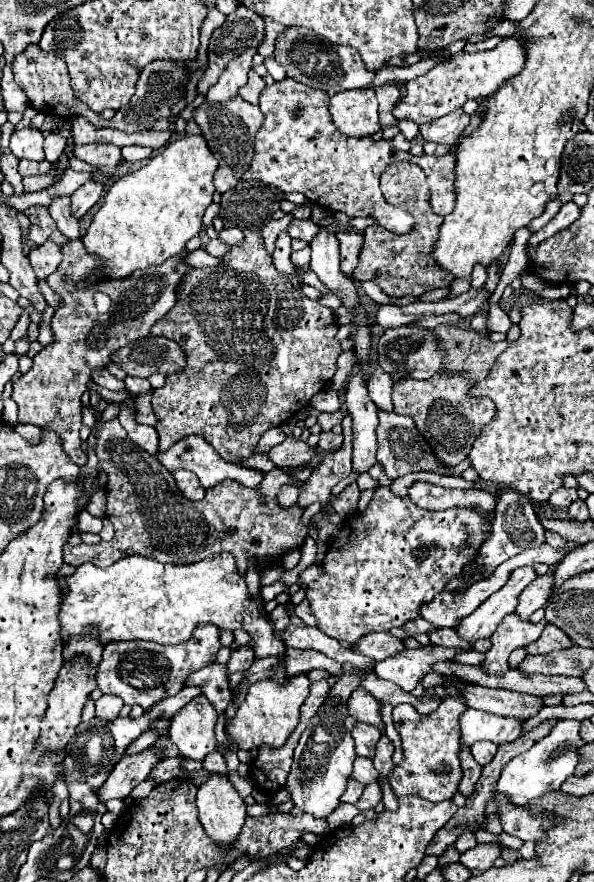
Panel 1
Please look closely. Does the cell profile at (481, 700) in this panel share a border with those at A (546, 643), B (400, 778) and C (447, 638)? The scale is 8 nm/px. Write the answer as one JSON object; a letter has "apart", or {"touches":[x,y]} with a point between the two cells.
{"A":"apart","B":{"touches":[464,698]},"C":"apart"}

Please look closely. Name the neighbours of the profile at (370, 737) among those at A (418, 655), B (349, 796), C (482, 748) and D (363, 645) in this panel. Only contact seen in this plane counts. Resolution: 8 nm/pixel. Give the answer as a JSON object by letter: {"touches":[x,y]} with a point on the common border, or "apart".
{"A":"apart","B":"apart","C":"apart","D":"apart"}

